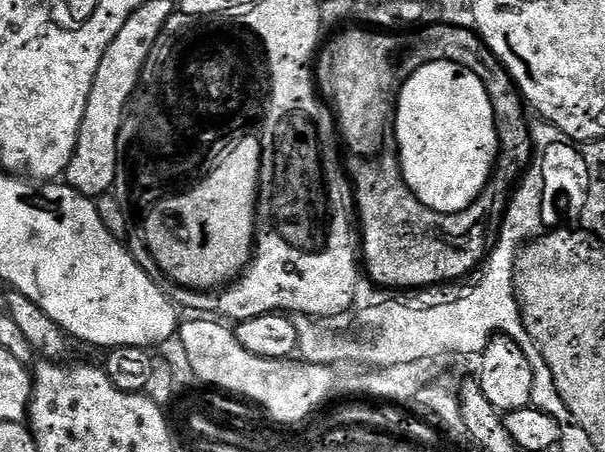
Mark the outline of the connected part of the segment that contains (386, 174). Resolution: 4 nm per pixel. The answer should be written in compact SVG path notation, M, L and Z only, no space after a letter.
M511 80L506 81L506 85L495 90L491 97L493 119L497 122L497 160L488 192L479 195L466 210L444 214L424 206L409 191L401 174L401 159L396 153L382 152L368 160L348 163L347 173L355 195L355 210L359 215L363 266L369 269L370 276L379 285L398 286L401 290L409 290L412 286L437 286L440 282L453 282L482 265L487 254L485 237L489 234L489 217L497 202L493 194L508 195L529 169L535 153L533 134L525 119L527 103L517 85Z

